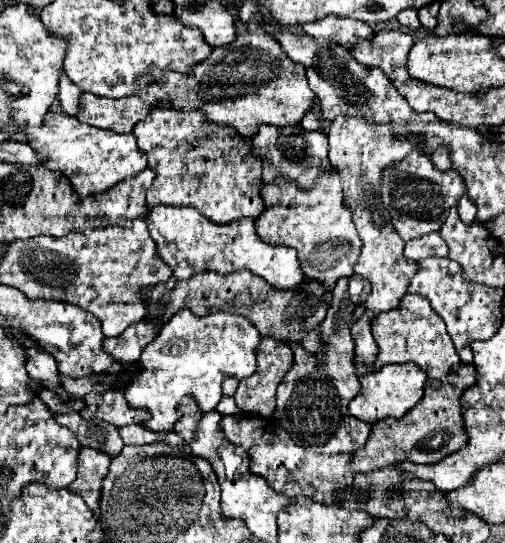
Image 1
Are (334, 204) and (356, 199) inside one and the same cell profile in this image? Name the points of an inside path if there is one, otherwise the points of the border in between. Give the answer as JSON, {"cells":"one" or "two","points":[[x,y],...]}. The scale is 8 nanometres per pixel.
{"cells":"two","points":[[330,167],[335,167],[341,177],[344,199],[348,209],[351,211],[352,221],[357,229],[359,238],[363,241],[361,254]]}

